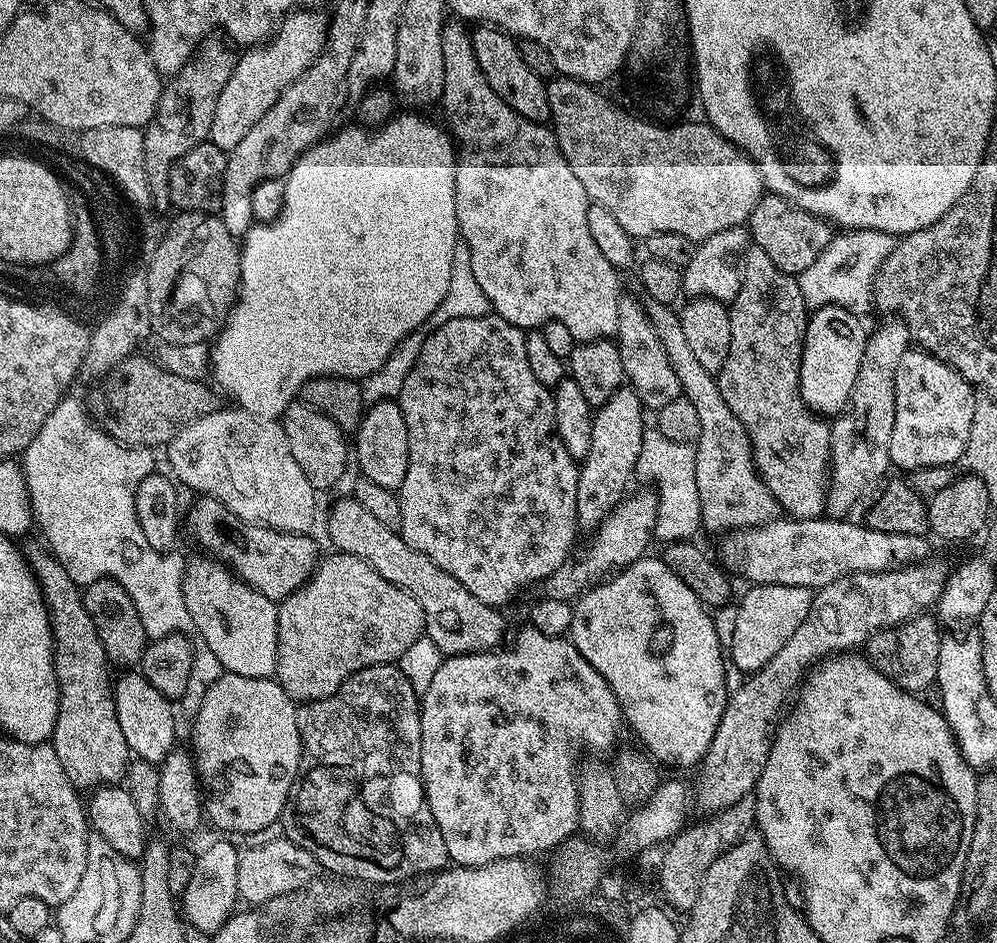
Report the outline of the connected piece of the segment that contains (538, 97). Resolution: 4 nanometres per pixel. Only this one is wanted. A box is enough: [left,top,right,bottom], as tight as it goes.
[471,26,552,124]

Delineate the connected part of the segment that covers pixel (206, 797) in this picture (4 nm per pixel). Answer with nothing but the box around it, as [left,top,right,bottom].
[190,672,300,834]

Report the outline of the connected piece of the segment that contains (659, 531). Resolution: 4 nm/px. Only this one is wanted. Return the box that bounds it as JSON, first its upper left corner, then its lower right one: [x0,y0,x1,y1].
[636,430,701,545]

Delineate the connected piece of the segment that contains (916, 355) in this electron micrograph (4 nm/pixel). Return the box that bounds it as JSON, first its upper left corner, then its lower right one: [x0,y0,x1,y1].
[890,350,977,470]

